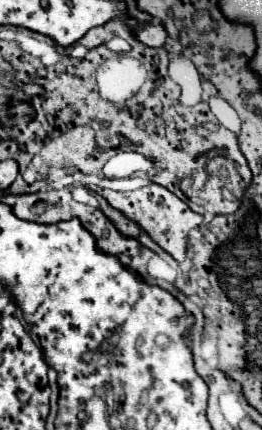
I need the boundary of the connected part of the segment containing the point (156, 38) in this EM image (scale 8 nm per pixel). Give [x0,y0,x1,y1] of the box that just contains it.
[127,19,167,47]

